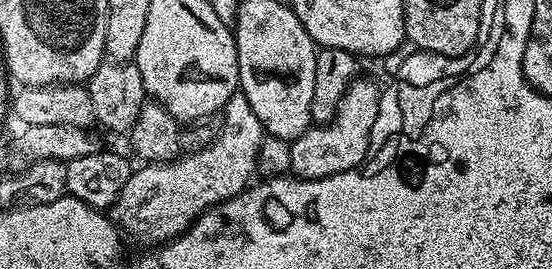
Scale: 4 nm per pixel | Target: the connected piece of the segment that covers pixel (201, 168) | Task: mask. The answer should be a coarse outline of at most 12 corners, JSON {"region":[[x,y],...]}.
{"region":[[242,93],[212,143],[137,166],[110,208],[163,245],[249,186],[266,136]]}

